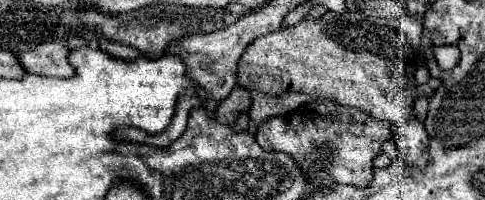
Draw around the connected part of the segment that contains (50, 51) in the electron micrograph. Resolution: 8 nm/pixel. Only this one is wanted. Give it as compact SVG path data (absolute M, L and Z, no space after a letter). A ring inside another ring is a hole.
M56 39L56 41L48 41L32 51L18 55L18 59L28 73L48 75L48 77L50 75L52 77L72 77L76 71L72 69L68 61L68 53L70 49L66 47L66 41Z

